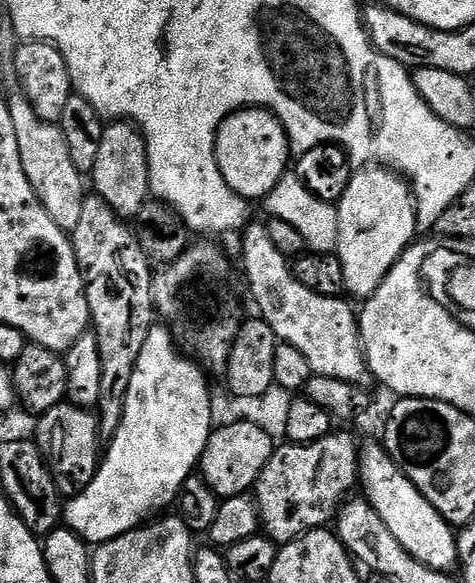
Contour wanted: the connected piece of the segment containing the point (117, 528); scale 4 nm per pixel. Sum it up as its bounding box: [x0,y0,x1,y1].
[63,326,213,546]

